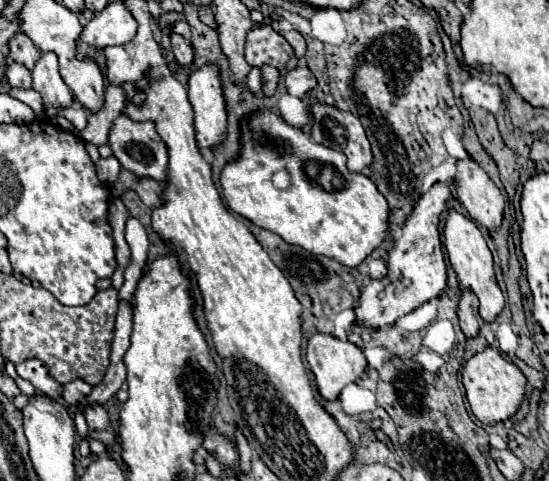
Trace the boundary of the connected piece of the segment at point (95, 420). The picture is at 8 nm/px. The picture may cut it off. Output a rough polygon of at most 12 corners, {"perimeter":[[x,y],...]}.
{"perimeter":[[84,404],[82,412],[90,430],[110,424],[100,404]]}

